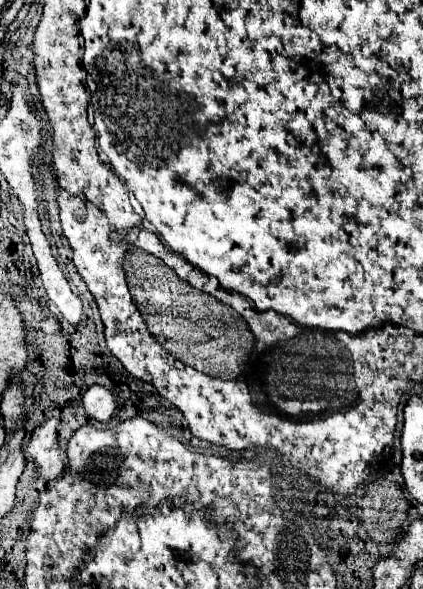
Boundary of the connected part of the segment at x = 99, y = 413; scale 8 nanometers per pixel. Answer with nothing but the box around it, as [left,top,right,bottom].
[82,386,116,422]

